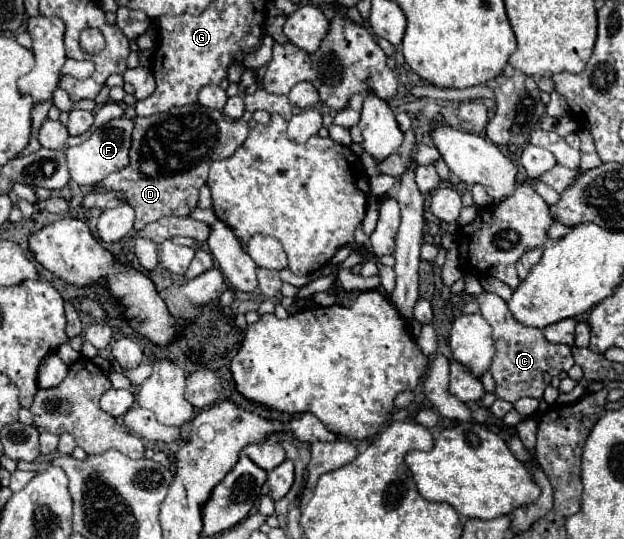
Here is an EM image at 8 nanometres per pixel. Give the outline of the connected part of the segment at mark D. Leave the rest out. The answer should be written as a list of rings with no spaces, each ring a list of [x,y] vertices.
[[[199,103],[193,105],[183,105],[183,107],[173,107],[165,113],[149,115],[149,117],[133,117],[135,121],[135,131],[133,131],[133,141],[131,141],[131,151],[129,151],[129,165],[117,173],[107,175],[103,183],[97,183],[97,191],[121,191],[125,193],[127,203],[135,209],[137,219],[135,219],[135,229],[143,229],[147,223],[153,223],[165,215],[177,215],[177,217],[187,217],[195,207],[197,207],[197,197],[199,197],[199,187],[207,181],[207,173],[213,161],[227,159],[235,153],[235,149],[247,139],[249,135],[249,125],[243,119],[231,119],[225,117],[221,111],[207,109]]]

